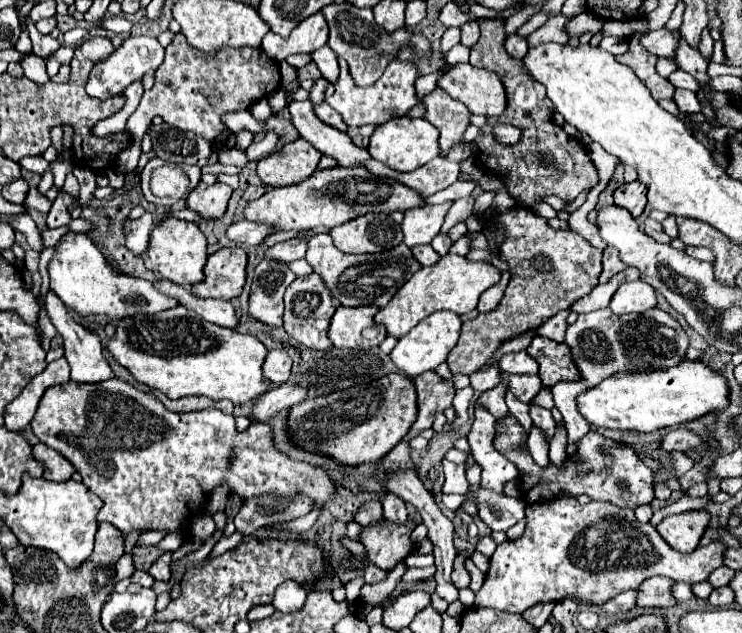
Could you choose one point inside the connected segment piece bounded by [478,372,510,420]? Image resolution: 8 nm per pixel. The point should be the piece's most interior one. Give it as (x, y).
(494, 399)

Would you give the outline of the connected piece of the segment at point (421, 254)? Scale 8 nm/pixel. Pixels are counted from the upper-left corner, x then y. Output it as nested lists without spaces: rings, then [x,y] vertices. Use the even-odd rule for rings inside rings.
[[[430,244],[412,248],[412,254],[414,254],[414,258],[416,258],[422,266],[432,266],[432,264],[436,264],[436,260],[440,258],[440,256],[434,252],[434,248],[432,248]]]

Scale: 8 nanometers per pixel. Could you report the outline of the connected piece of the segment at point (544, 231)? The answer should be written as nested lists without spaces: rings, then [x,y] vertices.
[[[516,206],[512,212],[490,220],[506,230],[500,258],[510,264],[510,282],[496,310],[478,314],[476,320],[462,324],[460,340],[446,358],[452,374],[470,376],[476,372],[476,368],[480,368],[504,340],[536,330],[546,318],[552,318],[556,312],[570,308],[574,300],[586,296],[598,284],[602,272],[602,250],[594,248],[576,232],[550,228],[546,218],[536,216],[524,206]]]

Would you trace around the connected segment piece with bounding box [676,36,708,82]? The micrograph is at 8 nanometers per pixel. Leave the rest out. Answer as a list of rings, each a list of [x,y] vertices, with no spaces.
[[[678,36],[678,48],[676,48],[676,62],[682,70],[686,70],[688,74],[696,76],[700,82],[706,82],[708,76],[706,76],[706,68],[708,68],[708,62],[706,58],[694,50],[686,40],[684,36]]]

